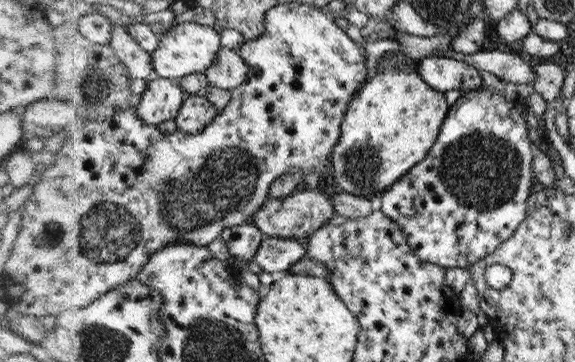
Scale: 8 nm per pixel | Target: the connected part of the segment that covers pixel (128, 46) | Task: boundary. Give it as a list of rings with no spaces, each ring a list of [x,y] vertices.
[[[114,23],[112,47],[116,49],[123,65],[133,80],[144,79],[147,81],[151,73],[156,71],[153,54],[146,51],[131,35],[128,25]]]

